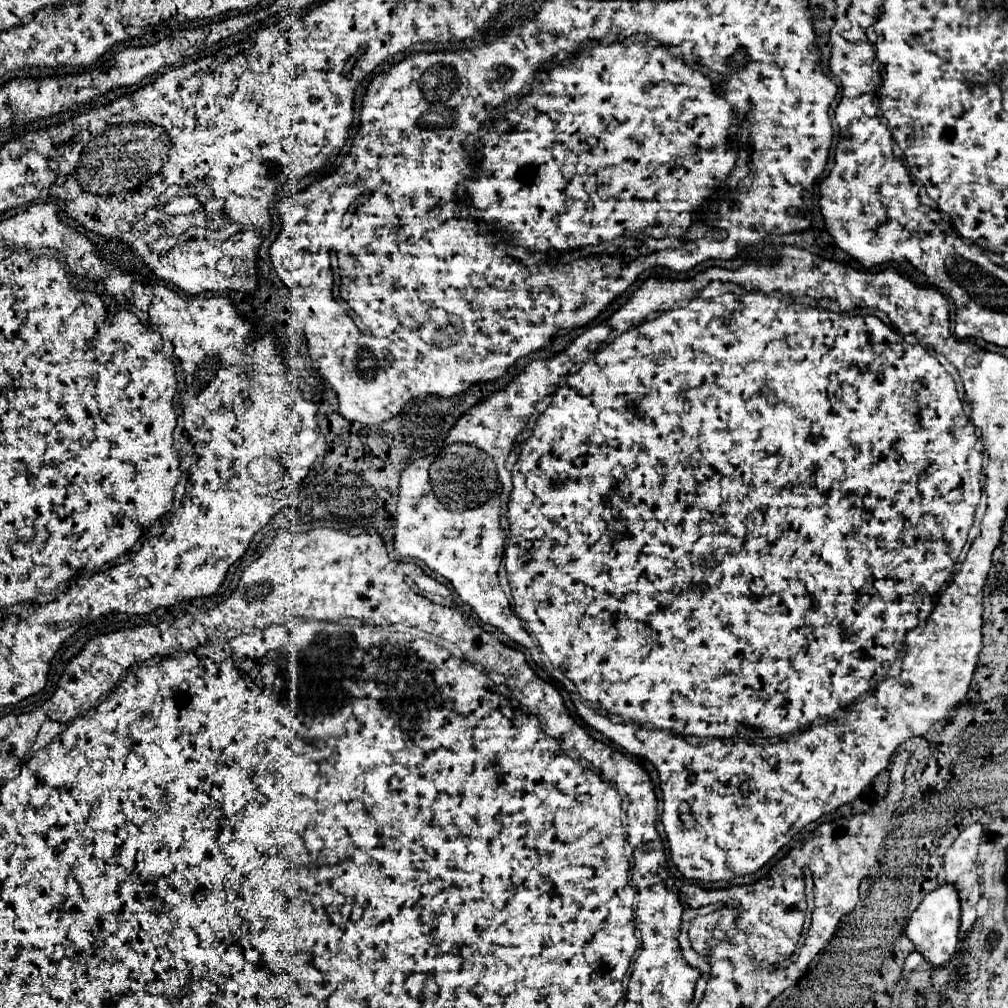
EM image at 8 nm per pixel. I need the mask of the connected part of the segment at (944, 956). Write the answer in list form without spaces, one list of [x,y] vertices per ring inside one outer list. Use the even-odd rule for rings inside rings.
[[[944,883],[938,889],[930,891],[920,907],[912,913],[906,935],[916,945],[916,951],[924,955],[930,965],[946,965],[950,957],[958,951],[958,933],[960,933],[960,895],[952,883]]]

